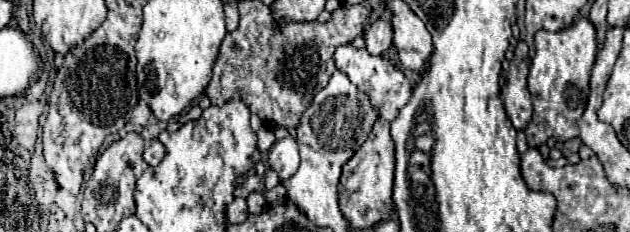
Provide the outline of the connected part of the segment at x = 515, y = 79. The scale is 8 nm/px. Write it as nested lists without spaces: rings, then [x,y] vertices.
[[[519,41],[517,49],[515,49],[515,57],[513,57],[517,71],[509,71],[507,81],[501,89],[503,109],[515,129],[525,129],[525,125],[531,121],[531,113],[533,113],[531,95],[527,91],[527,73],[529,73],[527,55],[529,55],[527,43]]]

